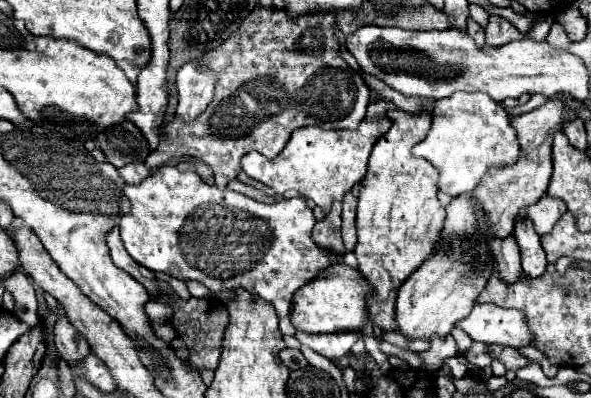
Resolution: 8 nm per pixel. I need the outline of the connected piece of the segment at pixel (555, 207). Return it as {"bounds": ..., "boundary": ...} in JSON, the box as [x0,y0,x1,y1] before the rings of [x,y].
{"bounds":[527,196,567,236],"boundary":[[[543,196],[539,202],[535,202],[533,206],[527,208],[527,216],[533,220],[537,234],[543,236],[553,228],[553,224],[557,224],[557,220],[561,218],[561,214],[565,210],[567,210],[565,202],[561,202],[557,198]]]}

